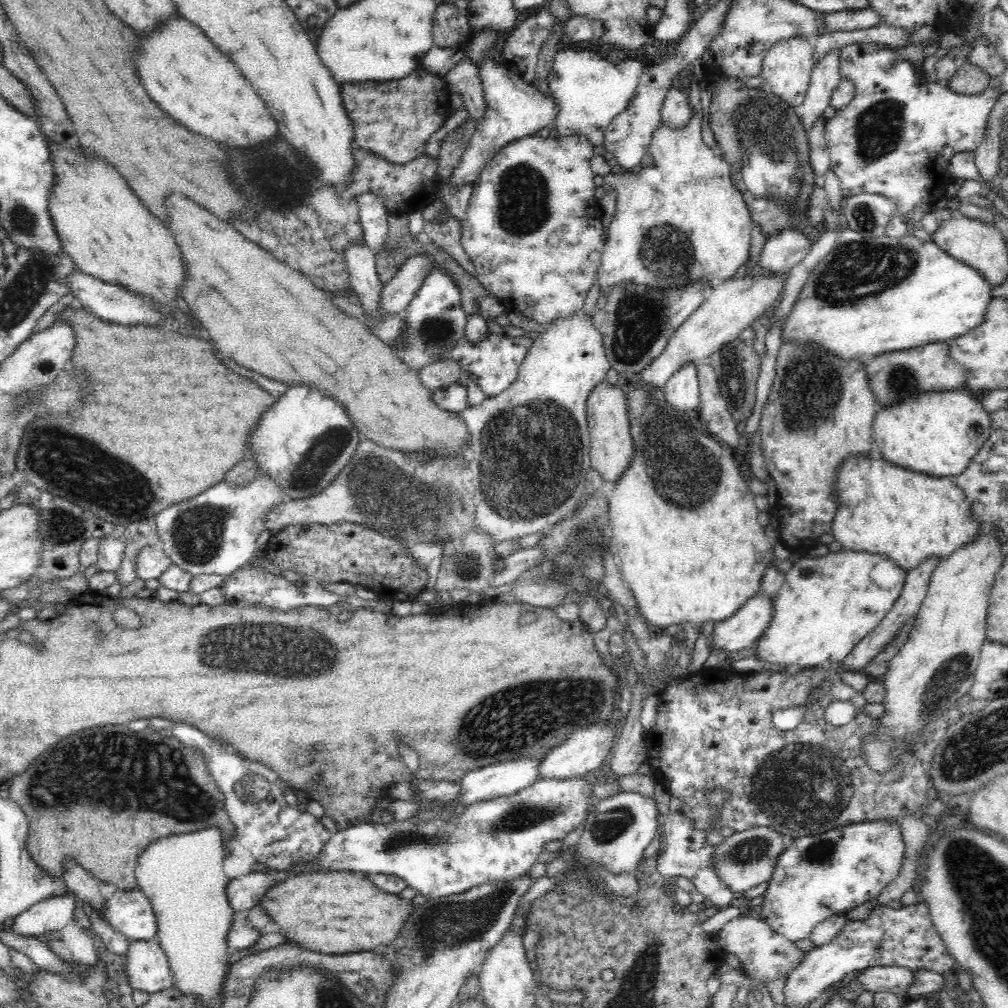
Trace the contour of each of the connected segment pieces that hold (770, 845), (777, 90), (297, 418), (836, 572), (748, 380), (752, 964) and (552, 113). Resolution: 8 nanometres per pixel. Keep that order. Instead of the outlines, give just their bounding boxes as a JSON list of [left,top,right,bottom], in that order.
[[711,826,788,896],[760,36,814,107],[250,384,361,499],[756,548,907,671],[710,339,761,423],[716,916,805,985],[449,55,559,187]]

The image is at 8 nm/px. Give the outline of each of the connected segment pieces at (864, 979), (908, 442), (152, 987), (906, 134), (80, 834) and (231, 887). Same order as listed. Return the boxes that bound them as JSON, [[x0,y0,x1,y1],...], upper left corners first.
[[854,966,913,997],[872,389,991,478],[125,940,174,995],[825,42,1002,221],[8,725,234,890],[226,869,280,913]]

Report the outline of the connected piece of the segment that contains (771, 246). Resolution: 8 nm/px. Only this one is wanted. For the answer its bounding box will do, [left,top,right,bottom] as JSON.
[757,228,817,274]

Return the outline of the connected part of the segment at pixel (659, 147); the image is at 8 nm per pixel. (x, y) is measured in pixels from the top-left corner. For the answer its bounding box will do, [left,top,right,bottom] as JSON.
[597,78,753,296]

